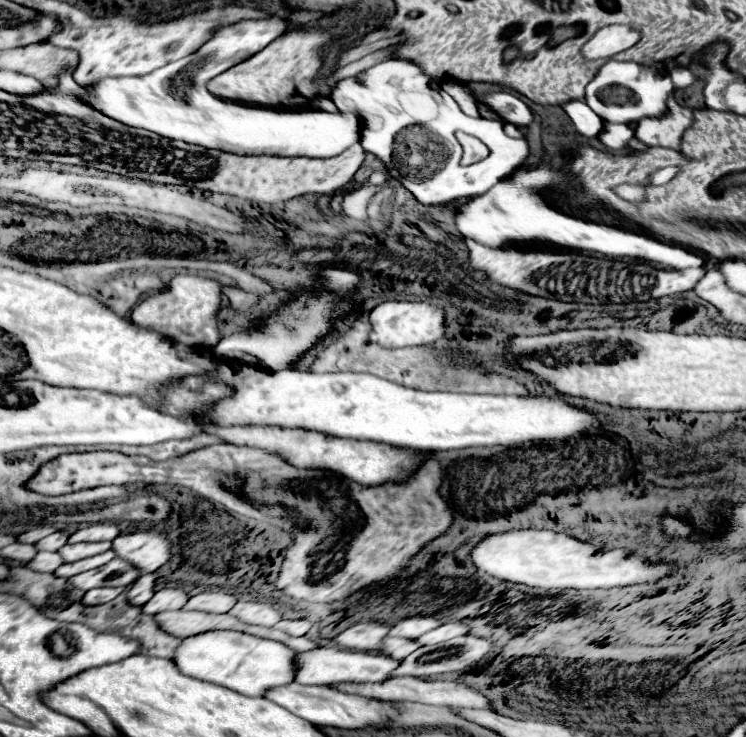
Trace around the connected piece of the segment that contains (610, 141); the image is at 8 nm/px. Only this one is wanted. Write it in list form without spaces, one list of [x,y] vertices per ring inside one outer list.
[[[604,125],[600,141],[608,151],[620,151],[628,147],[628,141],[634,137],[634,127],[630,125]]]

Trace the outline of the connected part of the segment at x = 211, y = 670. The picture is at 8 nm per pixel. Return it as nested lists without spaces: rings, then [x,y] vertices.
[[[206,631],[202,635],[194,635],[194,637],[182,637],[178,647],[174,649],[172,661],[184,675],[228,687],[228,689],[238,691],[248,697],[262,697],[266,689],[292,683],[292,679],[294,679],[294,651],[290,647],[286,647],[278,641],[268,641],[268,639],[246,635],[240,631]]]

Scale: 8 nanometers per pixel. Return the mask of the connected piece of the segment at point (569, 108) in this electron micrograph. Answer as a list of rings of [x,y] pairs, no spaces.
[[[568,101],[562,109],[584,137],[596,137],[602,131],[602,119],[584,101]]]

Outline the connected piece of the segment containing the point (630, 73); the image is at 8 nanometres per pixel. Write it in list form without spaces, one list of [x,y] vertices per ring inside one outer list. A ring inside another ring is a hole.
[[[608,61],[598,75],[588,83],[586,87],[586,103],[606,121],[606,123],[636,123],[644,117],[660,117],[666,113],[666,97],[674,91],[672,81],[666,77],[666,83],[662,87],[662,73],[628,61]]]

